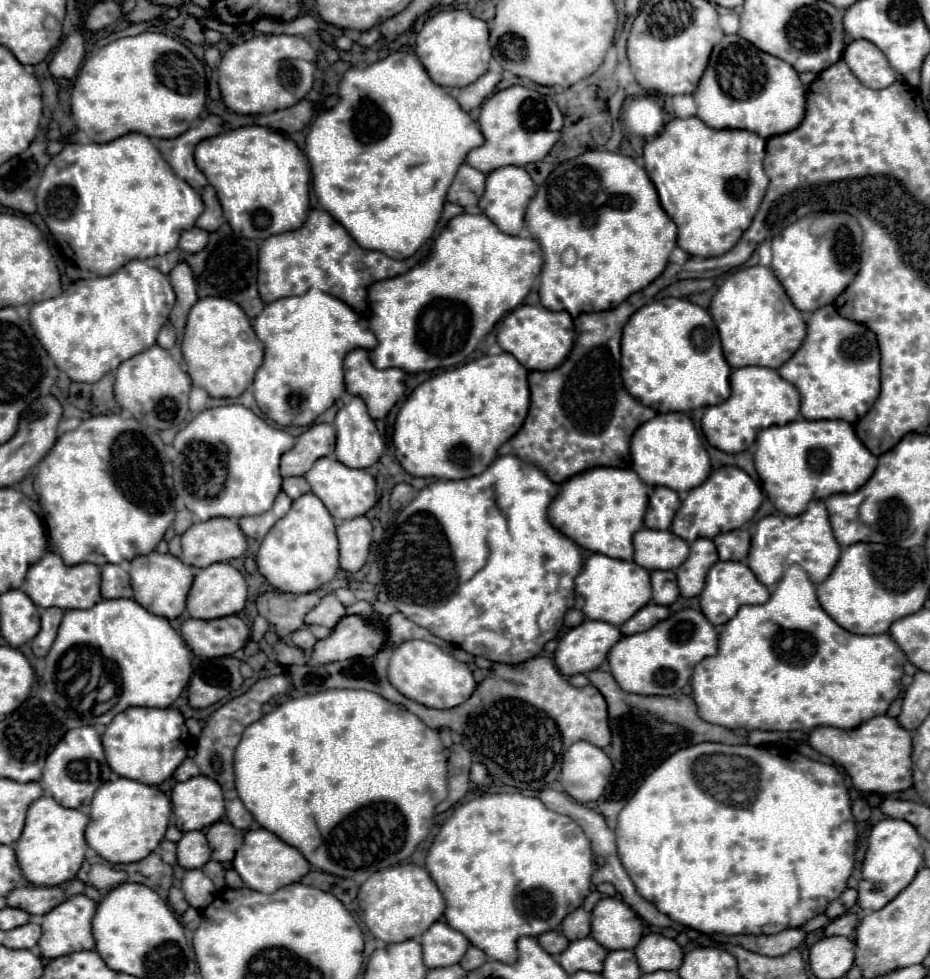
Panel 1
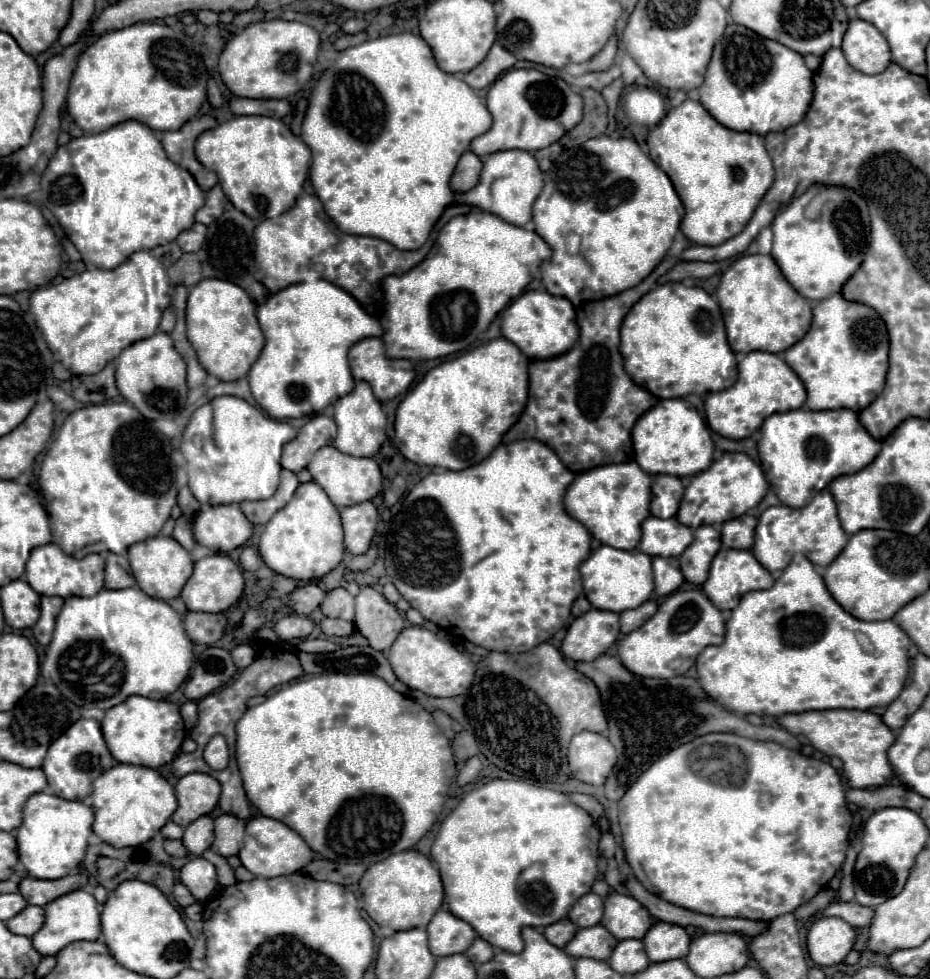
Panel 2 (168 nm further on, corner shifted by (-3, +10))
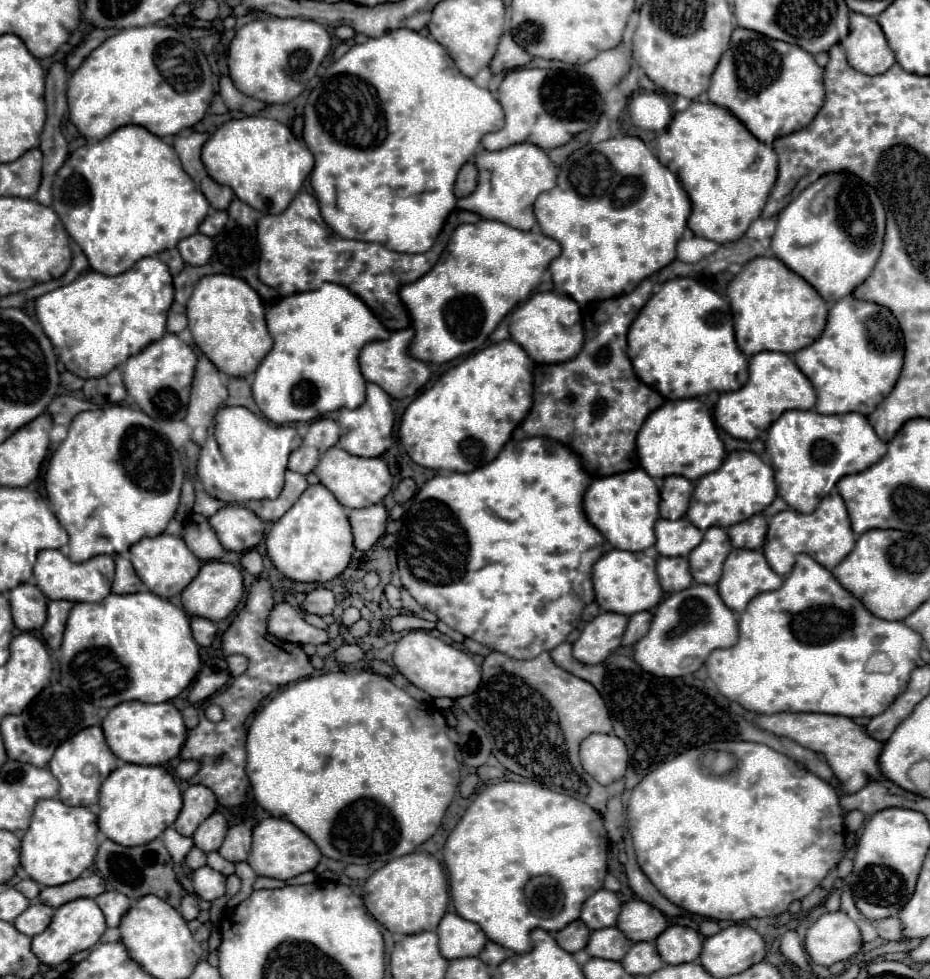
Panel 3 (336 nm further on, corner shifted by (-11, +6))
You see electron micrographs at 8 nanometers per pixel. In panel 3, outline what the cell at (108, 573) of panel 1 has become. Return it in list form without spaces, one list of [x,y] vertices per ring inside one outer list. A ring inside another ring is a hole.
[[[115,557],[115,579],[113,579],[113,593],[139,593],[145,591],[145,585],[139,581],[131,561],[127,557]]]

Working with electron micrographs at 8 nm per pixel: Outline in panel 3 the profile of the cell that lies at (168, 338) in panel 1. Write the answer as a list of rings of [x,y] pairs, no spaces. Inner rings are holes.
[[[169,311],[169,317],[167,317],[167,331],[169,331],[169,333],[181,333],[185,327],[187,327],[187,315],[185,315],[185,313]]]

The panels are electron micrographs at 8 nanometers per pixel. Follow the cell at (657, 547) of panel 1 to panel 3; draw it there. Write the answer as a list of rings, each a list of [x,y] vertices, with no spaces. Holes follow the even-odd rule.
[[[685,517],[677,521],[659,519],[655,523],[655,537],[655,549],[659,555],[685,557],[691,553],[691,549],[695,549],[695,545],[699,545],[699,541],[703,539],[703,531],[691,525],[691,521],[687,521]]]

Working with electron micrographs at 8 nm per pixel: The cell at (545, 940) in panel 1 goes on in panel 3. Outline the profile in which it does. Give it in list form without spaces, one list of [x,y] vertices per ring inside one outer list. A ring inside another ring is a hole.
[[[573,921],[571,925],[567,925],[565,929],[557,931],[553,937],[555,941],[569,953],[575,953],[575,951],[581,951],[585,945],[587,945],[587,939],[589,939],[589,929],[583,925],[583,921]]]

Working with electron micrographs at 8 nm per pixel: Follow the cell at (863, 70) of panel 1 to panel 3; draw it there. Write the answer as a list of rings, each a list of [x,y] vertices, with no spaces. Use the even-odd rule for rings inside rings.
[[[851,13],[849,21],[849,35],[841,41],[849,65],[865,75],[885,73],[895,63],[895,55],[879,23],[861,13]]]

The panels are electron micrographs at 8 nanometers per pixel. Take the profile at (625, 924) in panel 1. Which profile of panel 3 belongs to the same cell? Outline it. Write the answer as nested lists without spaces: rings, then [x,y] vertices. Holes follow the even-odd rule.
[[[631,899],[621,905],[617,927],[631,941],[653,941],[667,929],[667,917],[641,899]]]

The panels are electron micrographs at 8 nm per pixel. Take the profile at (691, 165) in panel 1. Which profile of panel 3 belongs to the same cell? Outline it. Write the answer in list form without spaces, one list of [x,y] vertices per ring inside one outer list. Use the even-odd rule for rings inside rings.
[[[691,101],[687,111],[675,113],[667,131],[657,139],[657,145],[659,145],[657,159],[665,163],[665,167],[671,169],[679,177],[681,185],[685,187],[691,199],[693,211],[687,225],[697,237],[725,245],[725,243],[741,239],[747,233],[749,225],[761,217],[767,197],[777,181],[777,153],[771,147],[763,145],[759,139],[755,139],[743,127],[743,123],[735,115],[731,115],[727,109],[717,107],[713,103]]]

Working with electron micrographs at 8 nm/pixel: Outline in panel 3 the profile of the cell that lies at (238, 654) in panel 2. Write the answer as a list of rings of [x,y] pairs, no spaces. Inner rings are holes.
[[[229,655],[227,657],[227,663],[229,663],[229,669],[231,669],[231,673],[235,677],[241,675],[241,673],[245,673],[247,667],[249,667],[249,659],[243,657],[243,655]]]

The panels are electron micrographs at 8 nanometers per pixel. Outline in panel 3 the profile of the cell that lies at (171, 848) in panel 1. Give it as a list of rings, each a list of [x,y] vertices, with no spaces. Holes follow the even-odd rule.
[[[193,847],[189,853],[187,853],[187,857],[185,857],[185,865],[189,867],[189,869],[199,869],[199,867],[203,867],[203,865],[207,865],[207,855],[201,851],[201,849],[197,849],[197,847]]]

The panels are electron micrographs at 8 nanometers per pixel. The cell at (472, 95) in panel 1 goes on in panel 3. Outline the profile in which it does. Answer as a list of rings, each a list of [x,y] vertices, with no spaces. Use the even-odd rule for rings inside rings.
[[[505,33],[499,41],[497,53],[495,53],[489,69],[491,69],[491,73],[503,73],[503,71],[511,71],[515,67],[523,67],[529,61],[531,61],[531,55],[525,49],[521,49],[509,33]]]

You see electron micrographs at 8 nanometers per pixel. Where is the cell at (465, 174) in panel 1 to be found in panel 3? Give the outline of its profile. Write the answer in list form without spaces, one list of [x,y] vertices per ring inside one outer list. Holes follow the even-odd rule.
[[[467,163],[459,171],[459,177],[455,183],[455,195],[467,197],[475,191],[475,187],[477,187],[477,167],[475,167],[475,163]]]

